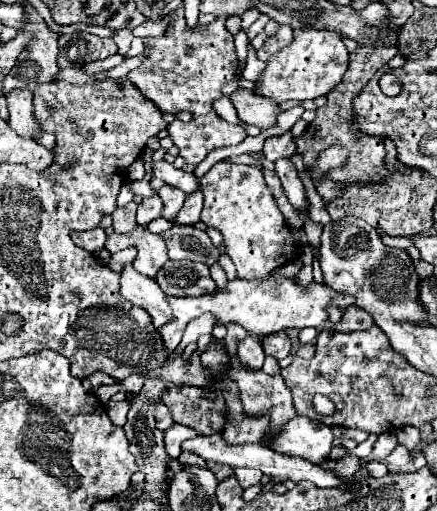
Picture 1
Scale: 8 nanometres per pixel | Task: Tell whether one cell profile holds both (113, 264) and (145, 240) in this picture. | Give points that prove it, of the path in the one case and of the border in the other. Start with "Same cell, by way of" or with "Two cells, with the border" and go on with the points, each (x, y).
Two cells, with the border (112, 254), (122, 251), (128, 247), (136, 247), (138, 251), (137, 257), (135, 257), (135, 261), (133, 261), (132, 263)

